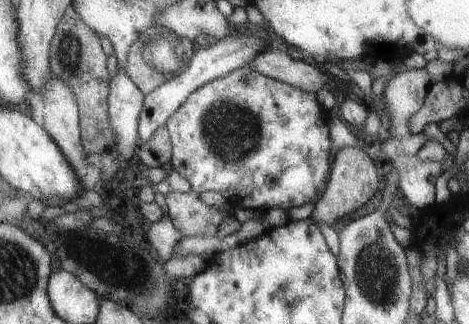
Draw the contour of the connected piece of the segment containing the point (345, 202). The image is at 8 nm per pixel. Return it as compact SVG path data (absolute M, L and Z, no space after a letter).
M356 146L343 147L337 150L335 162L332 163L331 178L328 187L325 187L324 195L315 203L311 218L318 223L326 223L334 227L336 221L348 213L354 213L356 209L364 207L379 190L380 177L376 172L375 161L361 148Z

